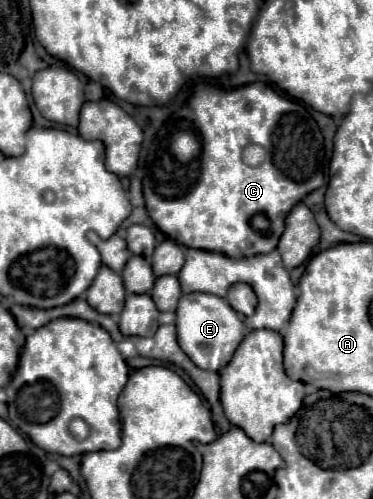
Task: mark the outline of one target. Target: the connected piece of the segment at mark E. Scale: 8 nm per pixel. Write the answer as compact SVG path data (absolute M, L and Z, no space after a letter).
M205 292L181 296L177 308L177 338L183 352L203 370L221 370L233 356L239 342L245 338L243 320L227 304L225 298Z

